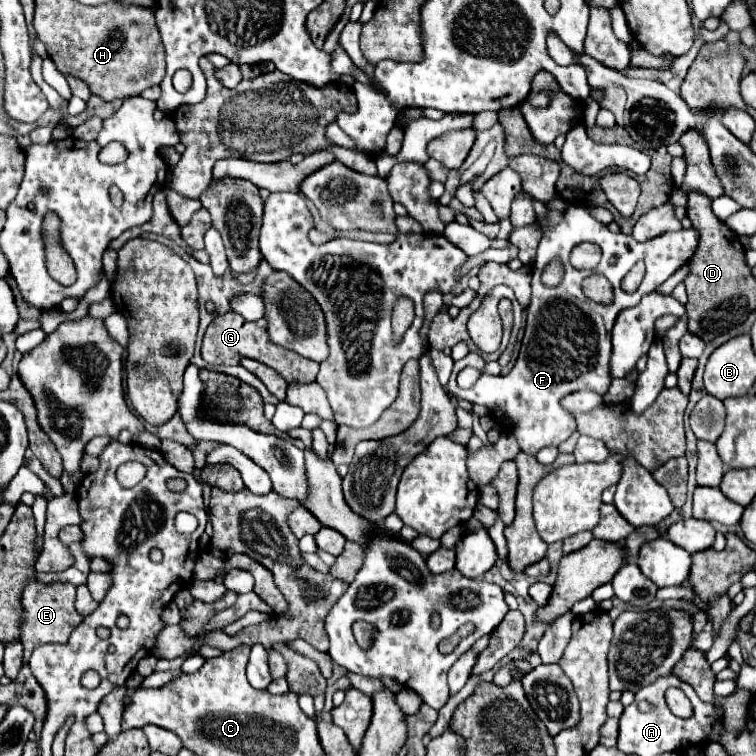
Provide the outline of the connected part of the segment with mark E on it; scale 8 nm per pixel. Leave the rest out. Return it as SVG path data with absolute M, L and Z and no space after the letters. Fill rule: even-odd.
M54 582L50 586L42 584L28 584L28 588L22 594L24 600L24 626L22 626L22 646L24 646L24 664L28 662L28 656L36 646L48 644L48 642L66 642L68 632L76 628L76 624L82 622L82 616L78 616L74 608L76 600L76 586L74 584L60 584Z

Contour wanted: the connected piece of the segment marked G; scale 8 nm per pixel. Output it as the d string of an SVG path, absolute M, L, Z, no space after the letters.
M232 310L216 316L212 320L212 324L208 326L208 330L204 334L204 342L202 342L202 358L208 364L228 364L228 366L240 364L242 358L252 358L252 360L258 360L258 362L274 368L278 374L282 374L286 378L286 382L292 382L292 380L310 382L318 374L318 362L298 356L296 352L290 352L288 348L282 348L282 346L270 342L268 322L264 318L260 318L256 322L246 322L240 314L236 314Z

